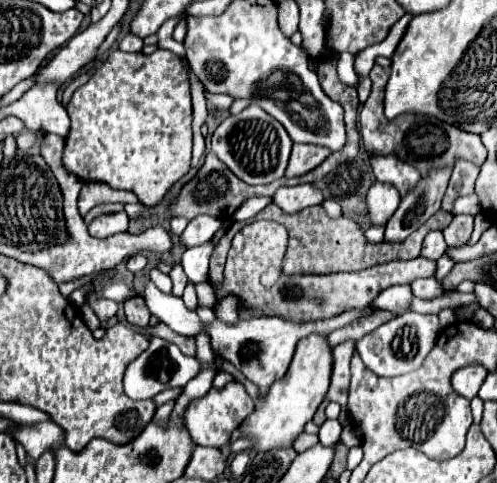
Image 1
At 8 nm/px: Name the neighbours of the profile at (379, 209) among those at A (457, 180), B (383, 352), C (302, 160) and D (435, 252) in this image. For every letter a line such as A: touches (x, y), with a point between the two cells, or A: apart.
A: apart
B: apart
C: apart
D: apart

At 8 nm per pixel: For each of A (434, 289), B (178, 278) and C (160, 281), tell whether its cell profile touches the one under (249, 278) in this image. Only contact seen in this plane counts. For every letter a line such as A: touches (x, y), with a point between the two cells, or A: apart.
A: touches (421, 278)
B: apart
C: apart

